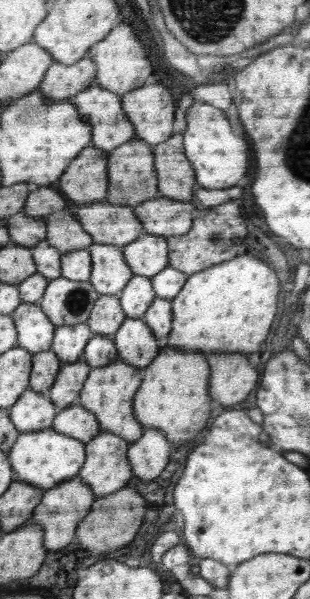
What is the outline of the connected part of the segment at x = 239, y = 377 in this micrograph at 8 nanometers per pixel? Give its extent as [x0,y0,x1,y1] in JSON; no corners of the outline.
[209,353,260,406]

